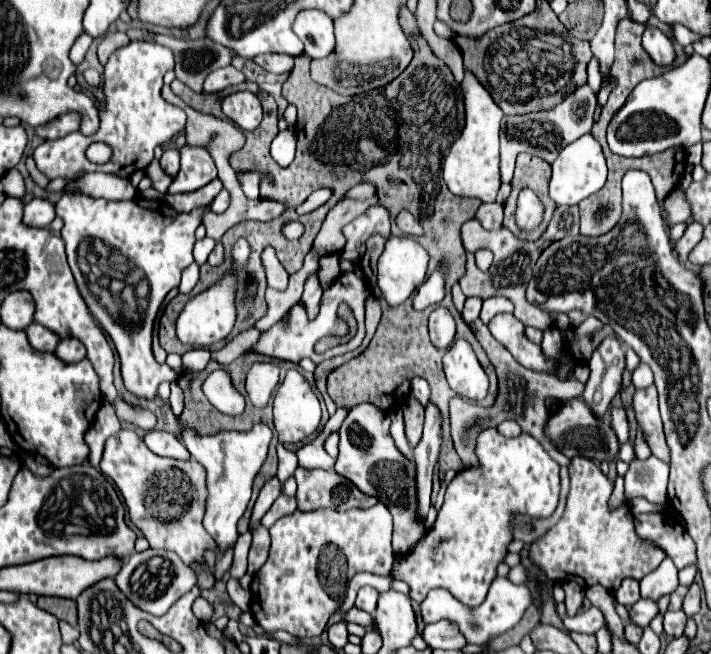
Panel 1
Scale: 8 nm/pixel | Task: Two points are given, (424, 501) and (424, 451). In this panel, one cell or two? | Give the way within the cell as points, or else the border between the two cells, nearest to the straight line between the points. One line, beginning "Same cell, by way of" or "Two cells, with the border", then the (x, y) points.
Same cell, by way of (422, 476)

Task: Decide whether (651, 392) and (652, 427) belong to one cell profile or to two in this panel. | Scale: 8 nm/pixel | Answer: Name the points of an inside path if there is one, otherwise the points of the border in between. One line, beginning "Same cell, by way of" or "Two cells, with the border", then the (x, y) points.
Same cell, by way of (651, 411)

